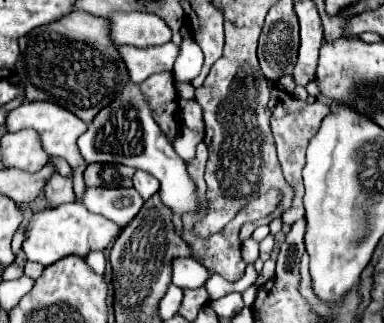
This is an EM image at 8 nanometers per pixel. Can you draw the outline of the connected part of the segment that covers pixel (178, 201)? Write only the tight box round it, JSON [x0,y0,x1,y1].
[78,82,198,212]

